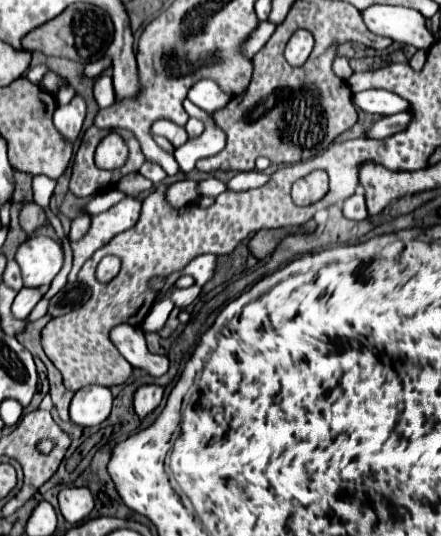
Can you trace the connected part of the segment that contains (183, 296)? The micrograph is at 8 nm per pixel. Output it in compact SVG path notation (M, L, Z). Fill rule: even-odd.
M188 287L188 289L174 289L172 291L172 295L170 295L170 299L176 303L176 307L186 307L186 305L190 305L196 297L200 295L200 287Z

